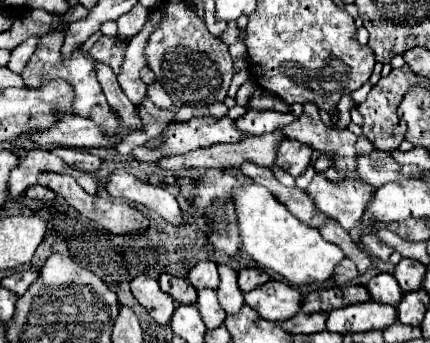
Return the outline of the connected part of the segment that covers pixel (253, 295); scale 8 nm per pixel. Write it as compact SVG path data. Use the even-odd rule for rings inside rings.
M270 280L264 286L244 294L248 306L252 306L266 320L288 320L300 312L302 294L298 288L278 280Z

